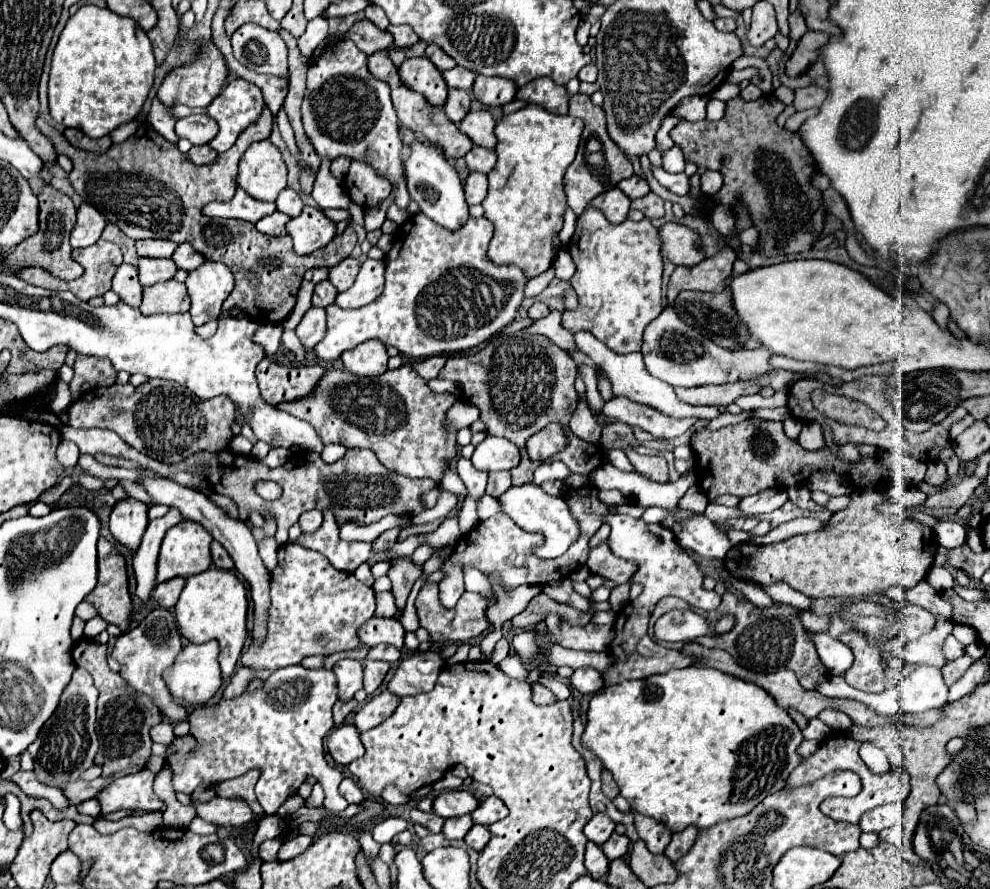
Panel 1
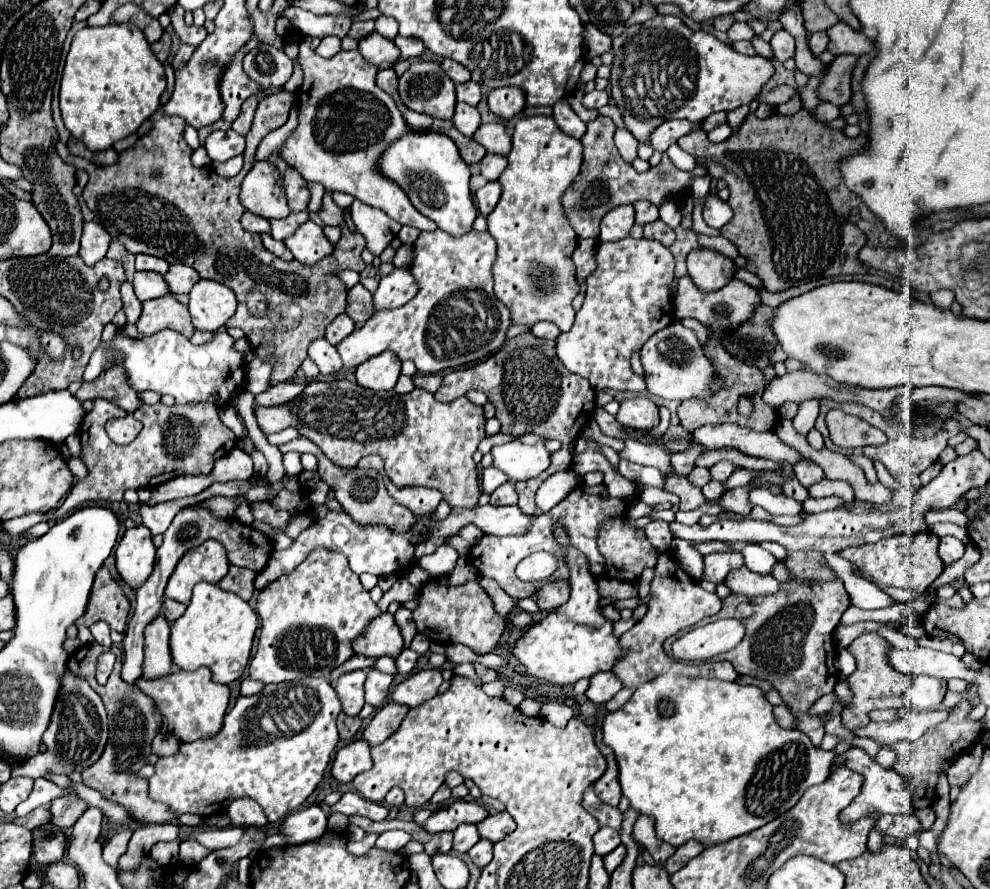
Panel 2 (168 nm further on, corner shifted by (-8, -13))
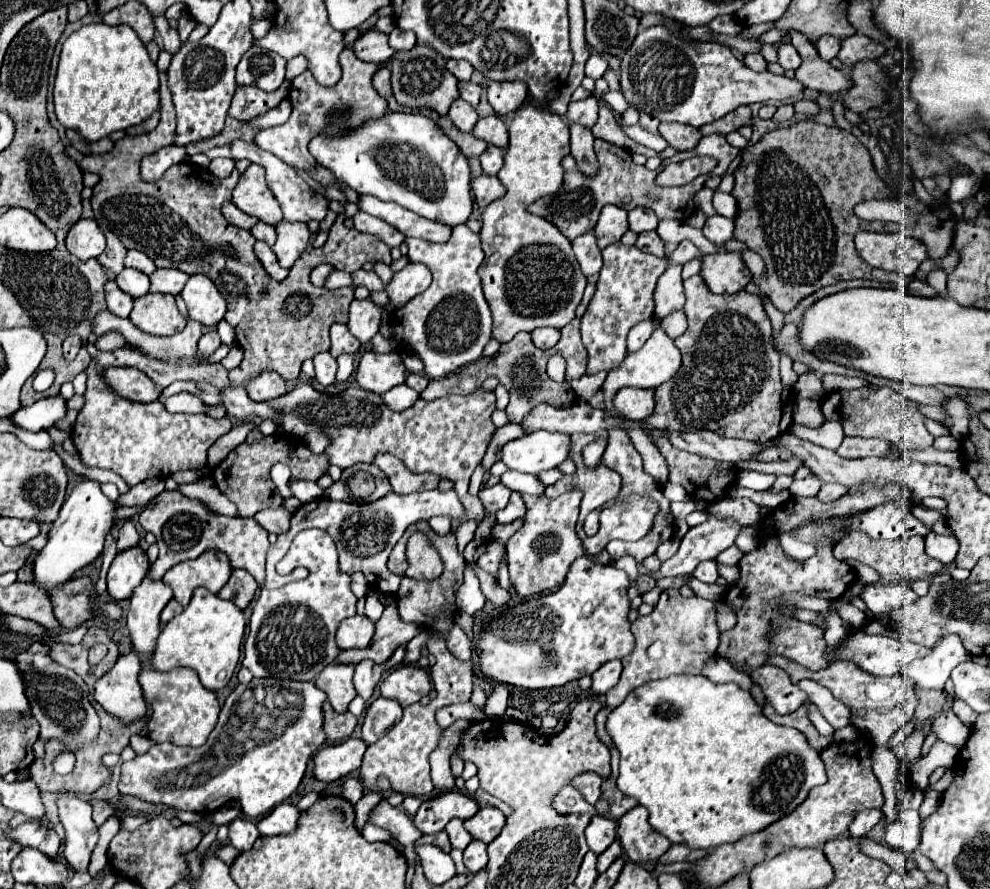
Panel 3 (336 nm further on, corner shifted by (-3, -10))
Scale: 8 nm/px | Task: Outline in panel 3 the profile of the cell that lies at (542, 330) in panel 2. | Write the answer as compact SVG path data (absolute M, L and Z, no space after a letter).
M543 327L543 329L535 329L533 333L533 343L537 349L551 349L557 345L557 341L561 339L559 329L553 327Z

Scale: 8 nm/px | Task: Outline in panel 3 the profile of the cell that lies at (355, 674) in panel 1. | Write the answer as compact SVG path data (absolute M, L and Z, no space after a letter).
M331 663L313 679L315 687L319 687L327 695L337 713L345 713L349 703L357 697L353 687L353 671L355 665Z

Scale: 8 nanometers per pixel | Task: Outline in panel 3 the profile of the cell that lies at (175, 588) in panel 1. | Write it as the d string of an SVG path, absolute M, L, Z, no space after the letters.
M171 599L167 605L165 605L165 609L163 609L163 613L161 613L161 621L163 623L167 623L169 619L173 619L175 615L179 615L183 611L183 607L175 601L175 599Z

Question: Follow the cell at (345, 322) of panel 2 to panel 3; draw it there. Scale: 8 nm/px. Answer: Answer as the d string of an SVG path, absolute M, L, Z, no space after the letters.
M333 325L331 327L331 355L339 357L343 353L351 353L357 355L361 349L361 343L355 341L355 337L349 333L349 329L345 325Z

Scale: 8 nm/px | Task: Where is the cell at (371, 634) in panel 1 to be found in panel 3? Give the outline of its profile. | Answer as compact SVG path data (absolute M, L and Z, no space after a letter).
M355 615L355 617L349 617L347 621L339 623L335 641L341 651L357 649L357 647L361 649L363 645L369 645L373 633L375 633L375 623L367 621L367 617L363 617L363 615Z

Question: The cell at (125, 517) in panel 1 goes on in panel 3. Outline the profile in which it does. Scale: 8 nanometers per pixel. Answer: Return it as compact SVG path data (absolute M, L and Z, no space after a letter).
M131 547L123 553L117 553L107 573L107 593L115 601L129 599L133 589L143 581L149 569L149 559L139 547Z

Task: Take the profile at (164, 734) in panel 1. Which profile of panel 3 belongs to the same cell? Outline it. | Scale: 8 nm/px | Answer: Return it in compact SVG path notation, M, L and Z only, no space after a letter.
M133 735L129 745L131 745L131 747L135 749L135 753L139 755L139 753L143 753L143 751L149 751L149 747L153 745L153 741L147 739L147 737L143 737L143 735Z

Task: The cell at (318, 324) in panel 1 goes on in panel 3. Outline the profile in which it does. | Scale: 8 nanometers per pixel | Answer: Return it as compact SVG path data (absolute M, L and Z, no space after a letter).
M319 353L319 357L313 359L315 363L315 373L317 381L327 387L335 383L335 371L337 371L337 361L331 357L331 353Z

